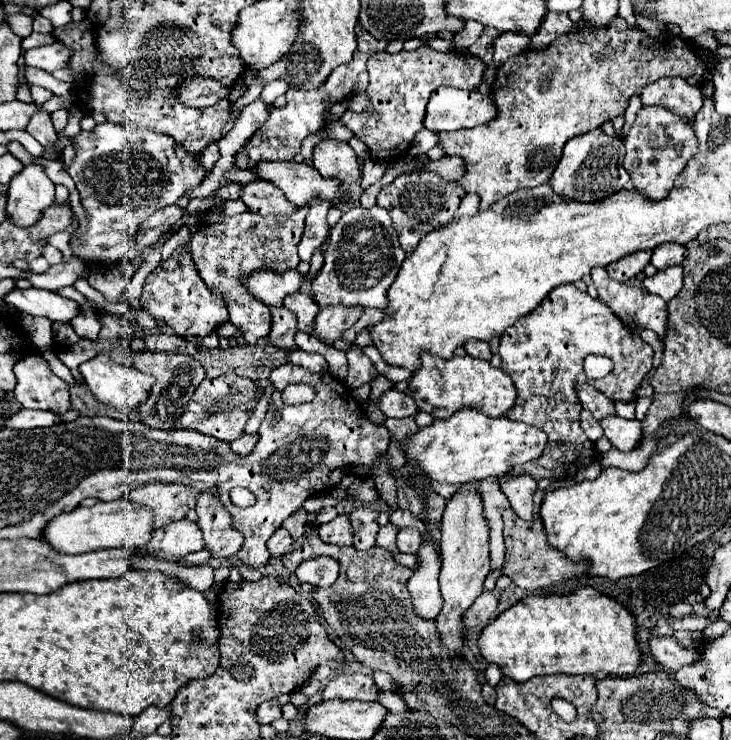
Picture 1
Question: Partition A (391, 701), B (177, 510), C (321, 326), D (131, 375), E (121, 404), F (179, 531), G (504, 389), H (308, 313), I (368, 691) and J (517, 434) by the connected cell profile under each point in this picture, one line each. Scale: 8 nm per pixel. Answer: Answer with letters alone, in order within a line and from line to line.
A
B
C
D E
F
G
H
I
J

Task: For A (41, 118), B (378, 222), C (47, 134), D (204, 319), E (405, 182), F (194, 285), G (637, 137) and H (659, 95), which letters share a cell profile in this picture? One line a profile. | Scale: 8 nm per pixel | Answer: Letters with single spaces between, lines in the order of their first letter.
A C
B
D F
E
G
H

